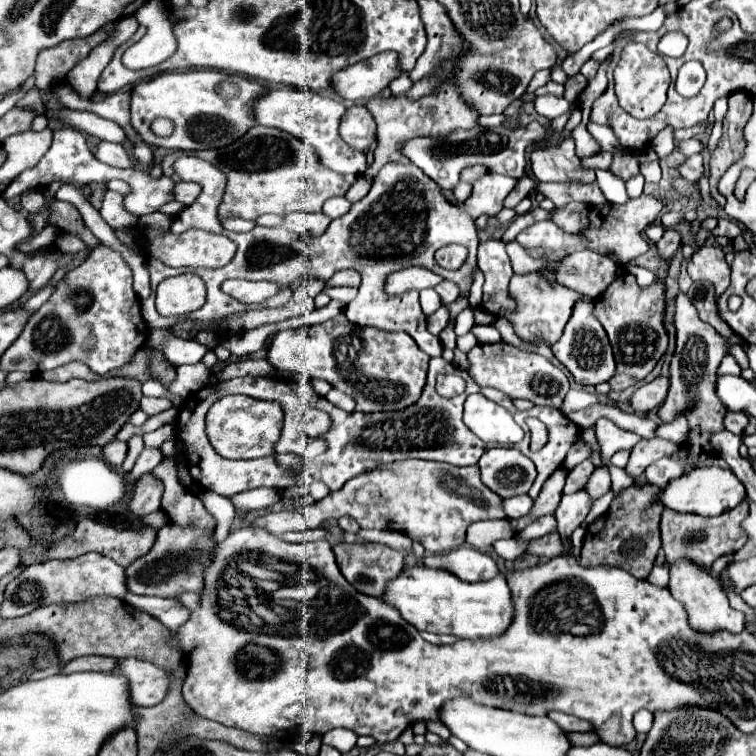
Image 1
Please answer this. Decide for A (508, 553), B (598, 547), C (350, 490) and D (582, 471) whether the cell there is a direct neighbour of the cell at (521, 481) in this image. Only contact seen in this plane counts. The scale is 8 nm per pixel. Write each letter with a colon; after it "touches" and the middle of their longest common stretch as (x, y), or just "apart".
A: apart
B: apart
C: touches (486, 485)
D: apart

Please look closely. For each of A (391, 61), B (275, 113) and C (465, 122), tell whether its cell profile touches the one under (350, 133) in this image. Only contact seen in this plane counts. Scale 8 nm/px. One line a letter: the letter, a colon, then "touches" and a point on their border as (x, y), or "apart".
A: touches (356, 102)
B: touches (343, 138)
C: touches (373, 117)

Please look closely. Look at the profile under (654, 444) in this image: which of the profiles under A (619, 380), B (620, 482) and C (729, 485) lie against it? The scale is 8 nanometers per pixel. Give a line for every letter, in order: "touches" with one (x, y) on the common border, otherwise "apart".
A: apart
B: touches (628, 473)
C: apart

